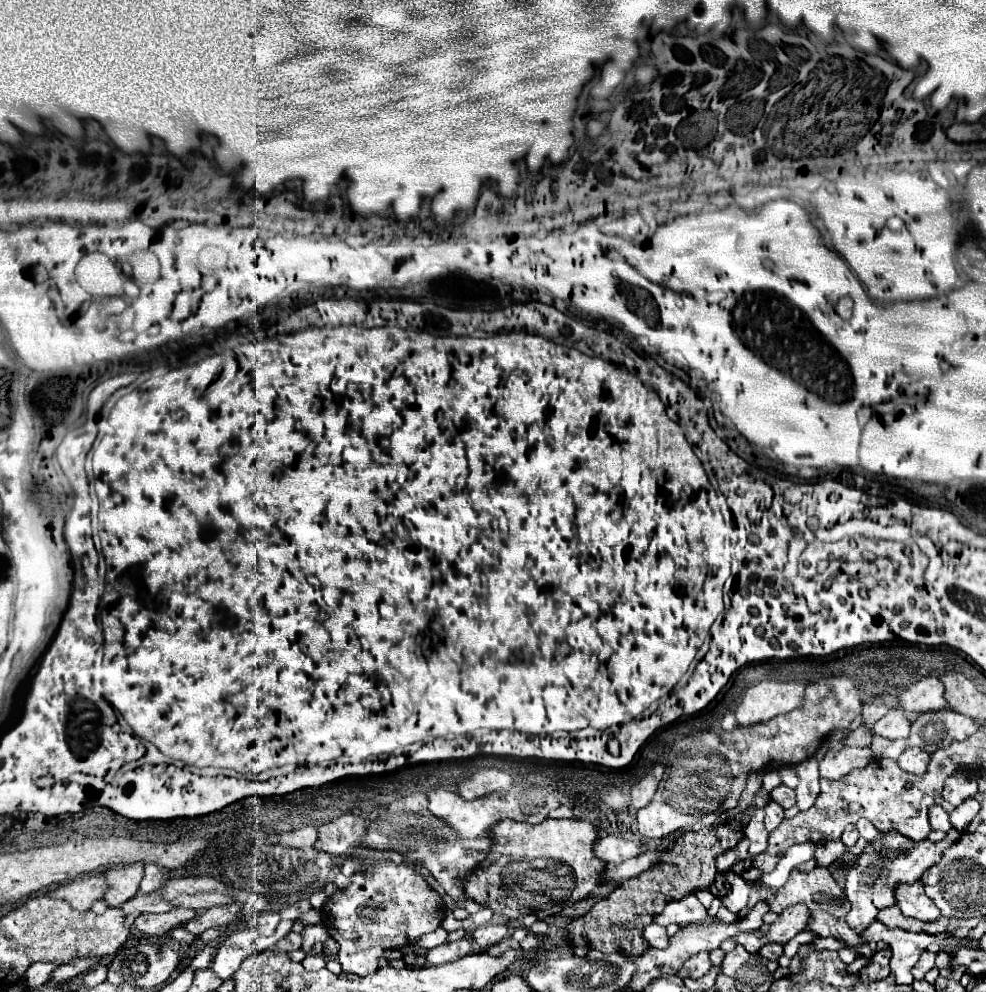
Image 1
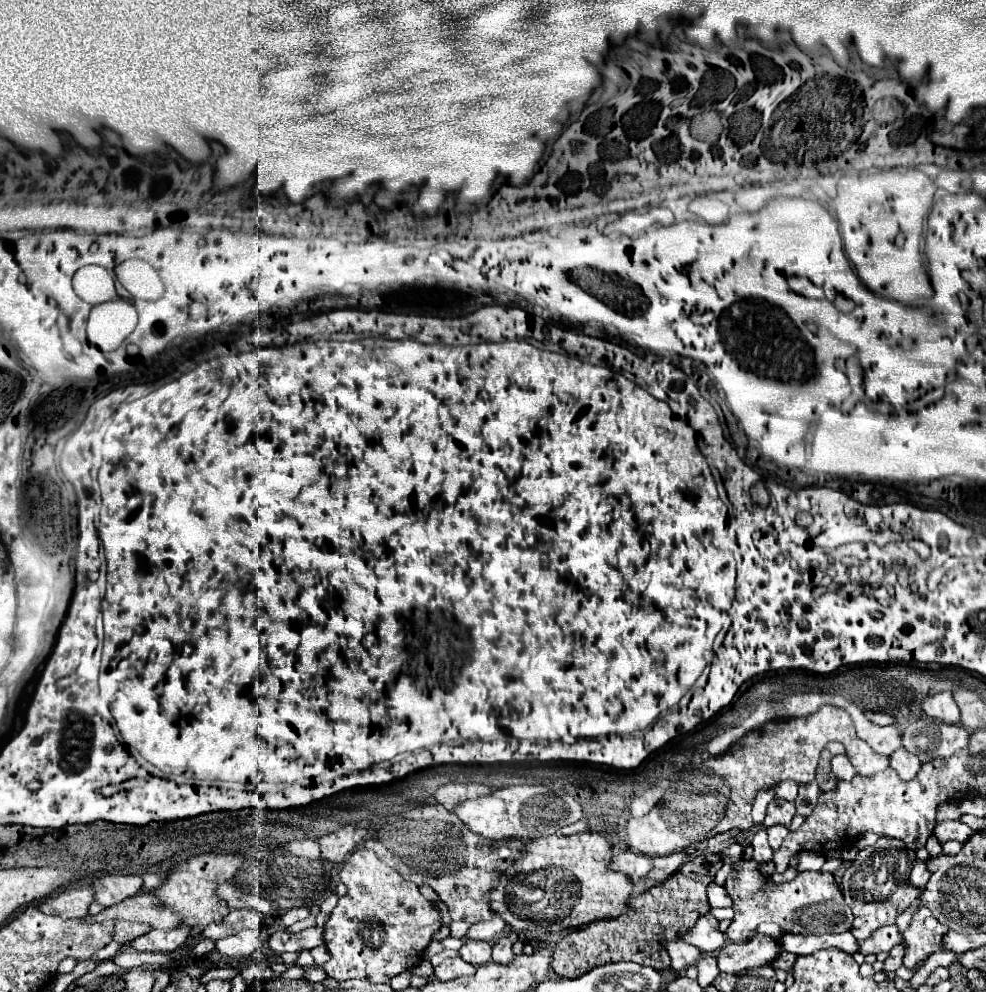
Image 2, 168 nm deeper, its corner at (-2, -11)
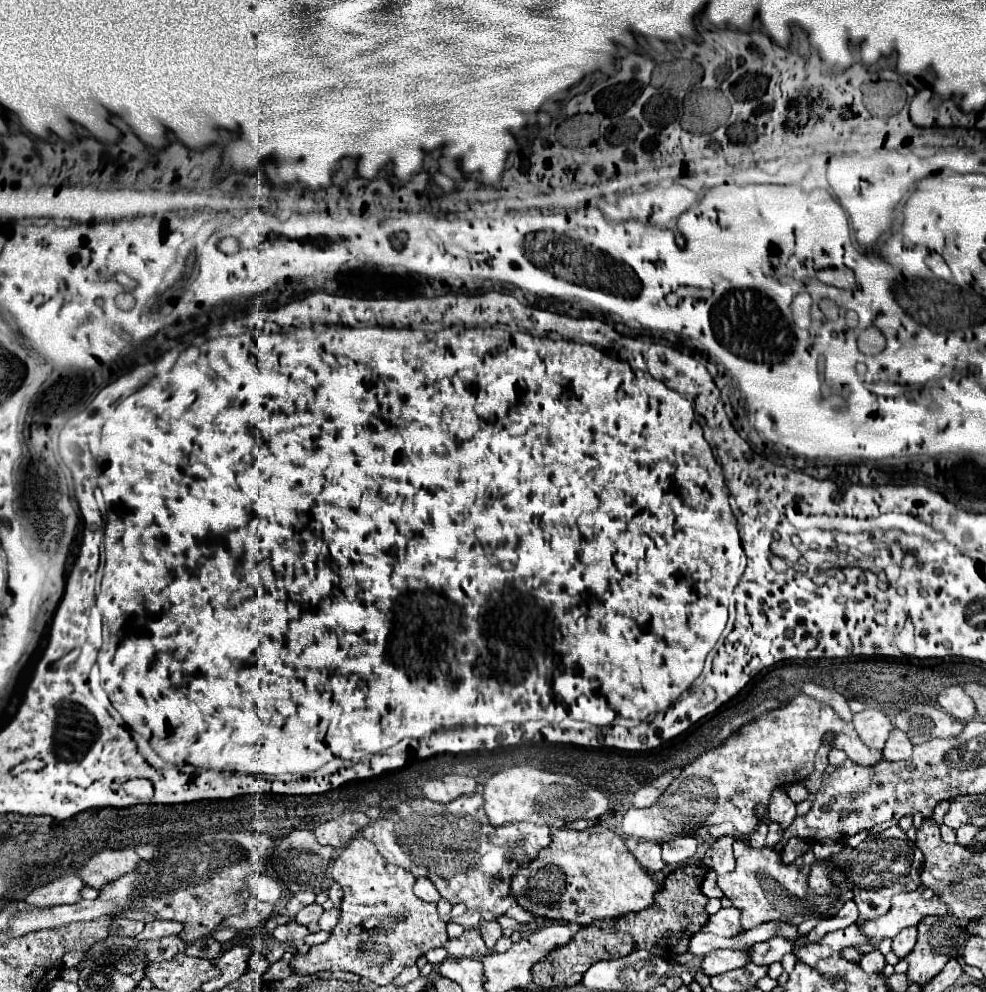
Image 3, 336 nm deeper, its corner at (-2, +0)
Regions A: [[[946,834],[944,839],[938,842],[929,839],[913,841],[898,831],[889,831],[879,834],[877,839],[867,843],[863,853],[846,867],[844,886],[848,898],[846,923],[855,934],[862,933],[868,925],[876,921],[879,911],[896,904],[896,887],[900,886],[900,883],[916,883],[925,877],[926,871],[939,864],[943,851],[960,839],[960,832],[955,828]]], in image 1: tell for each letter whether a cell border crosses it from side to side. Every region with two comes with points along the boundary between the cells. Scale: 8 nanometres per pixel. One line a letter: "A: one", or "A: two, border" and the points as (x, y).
A: one

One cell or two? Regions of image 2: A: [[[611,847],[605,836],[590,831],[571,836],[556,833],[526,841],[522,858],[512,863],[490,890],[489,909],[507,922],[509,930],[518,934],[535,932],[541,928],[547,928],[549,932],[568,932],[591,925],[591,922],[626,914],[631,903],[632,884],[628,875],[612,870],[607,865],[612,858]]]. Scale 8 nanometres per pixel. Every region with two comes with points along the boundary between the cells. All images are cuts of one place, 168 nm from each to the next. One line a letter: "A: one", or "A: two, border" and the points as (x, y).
A: one

